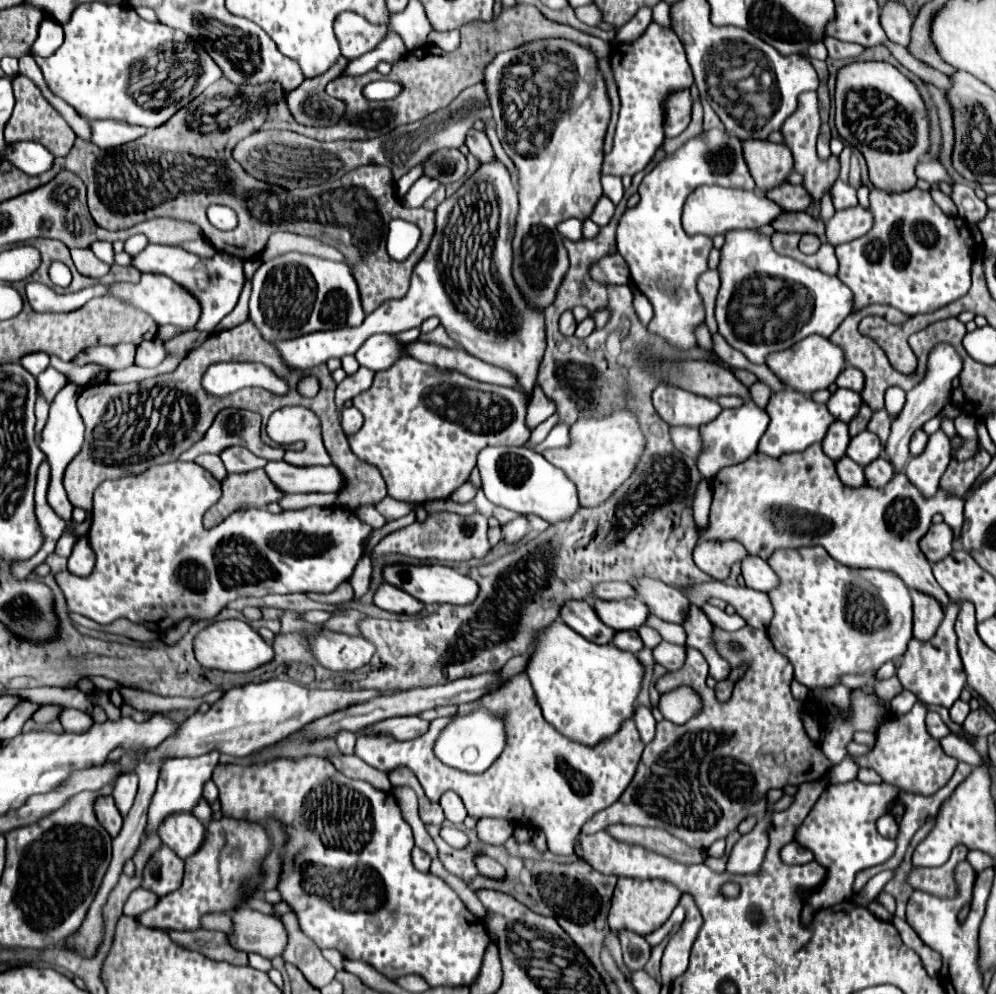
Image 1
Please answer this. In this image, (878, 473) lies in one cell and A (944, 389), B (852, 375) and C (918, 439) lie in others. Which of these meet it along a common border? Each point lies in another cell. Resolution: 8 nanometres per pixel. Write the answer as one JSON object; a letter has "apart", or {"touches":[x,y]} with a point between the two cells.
{"A":{"touches":[890,463]},"B":"apart","C":"apart"}

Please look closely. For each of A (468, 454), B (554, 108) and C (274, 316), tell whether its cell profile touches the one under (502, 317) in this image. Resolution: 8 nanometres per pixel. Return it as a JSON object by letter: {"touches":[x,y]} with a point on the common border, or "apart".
{"A":{"touches":[524,391]},"B":{"touches":[512,255]},"C":{"touches":[320,330]}}

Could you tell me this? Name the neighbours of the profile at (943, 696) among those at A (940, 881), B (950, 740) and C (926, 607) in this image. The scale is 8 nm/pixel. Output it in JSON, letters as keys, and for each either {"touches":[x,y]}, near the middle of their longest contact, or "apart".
{"A":"apart","B":"apart","C":{"touches":[934,634]}}

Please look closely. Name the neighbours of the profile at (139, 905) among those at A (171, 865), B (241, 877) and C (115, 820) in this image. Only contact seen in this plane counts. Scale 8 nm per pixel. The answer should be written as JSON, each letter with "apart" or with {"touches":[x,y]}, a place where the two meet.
{"A":{"touches":[151,891]},"B":{"touches":[148,909]},"C":"apart"}

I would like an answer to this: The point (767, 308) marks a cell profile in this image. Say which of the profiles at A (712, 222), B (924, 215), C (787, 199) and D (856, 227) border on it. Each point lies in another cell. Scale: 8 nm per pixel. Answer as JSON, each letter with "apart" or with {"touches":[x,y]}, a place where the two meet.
{"A":{"touches":[739,229]},"B":{"touches":[849,288]},"C":"apart","D":"apart"}

